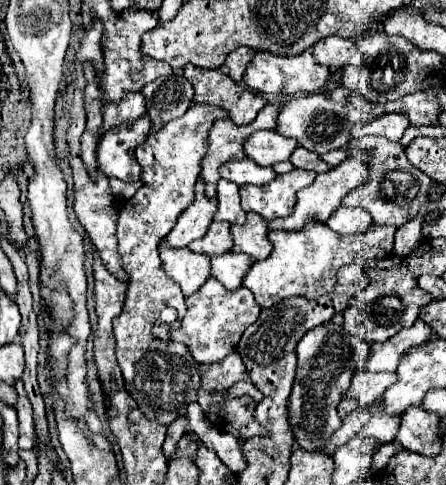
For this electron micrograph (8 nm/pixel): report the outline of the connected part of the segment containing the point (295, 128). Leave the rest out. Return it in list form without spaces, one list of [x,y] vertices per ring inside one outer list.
[[[339,86],[333,92],[317,92],[307,94],[301,98],[291,98],[285,102],[283,110],[277,116],[277,132],[295,138],[299,146],[325,154],[337,148],[343,148],[351,140],[351,128],[359,122],[369,122],[371,118],[379,118],[381,114],[387,114],[387,106],[377,106],[367,100],[363,100],[359,94]]]

